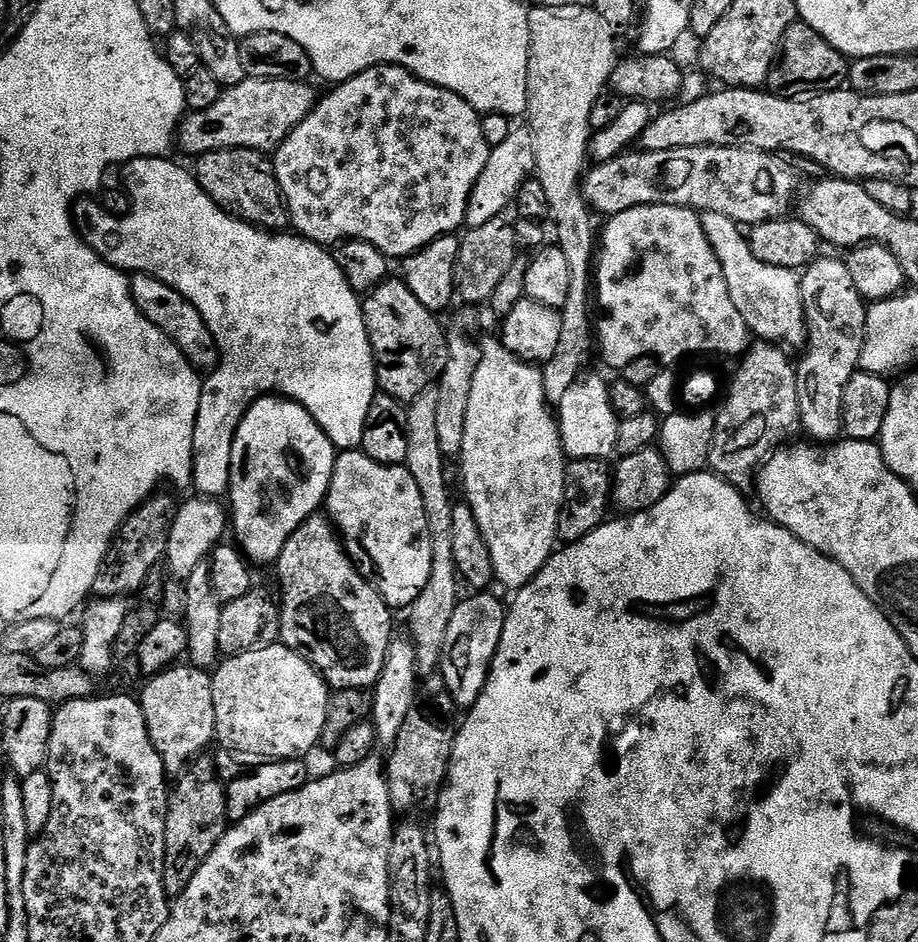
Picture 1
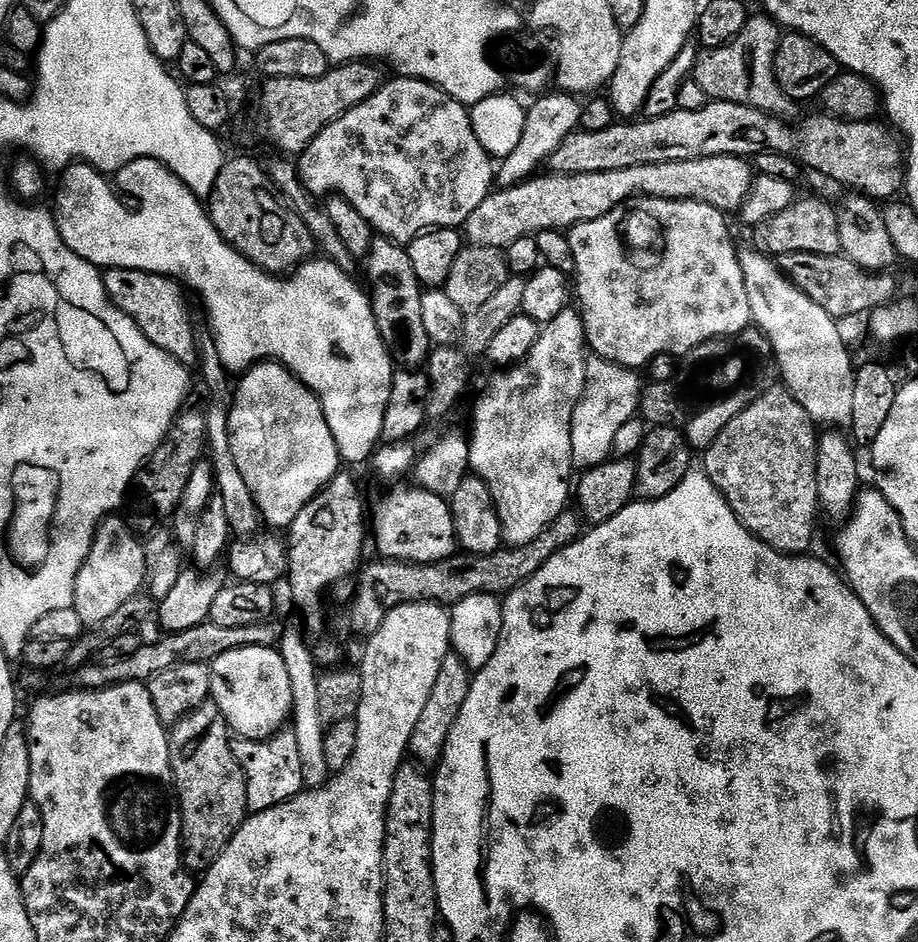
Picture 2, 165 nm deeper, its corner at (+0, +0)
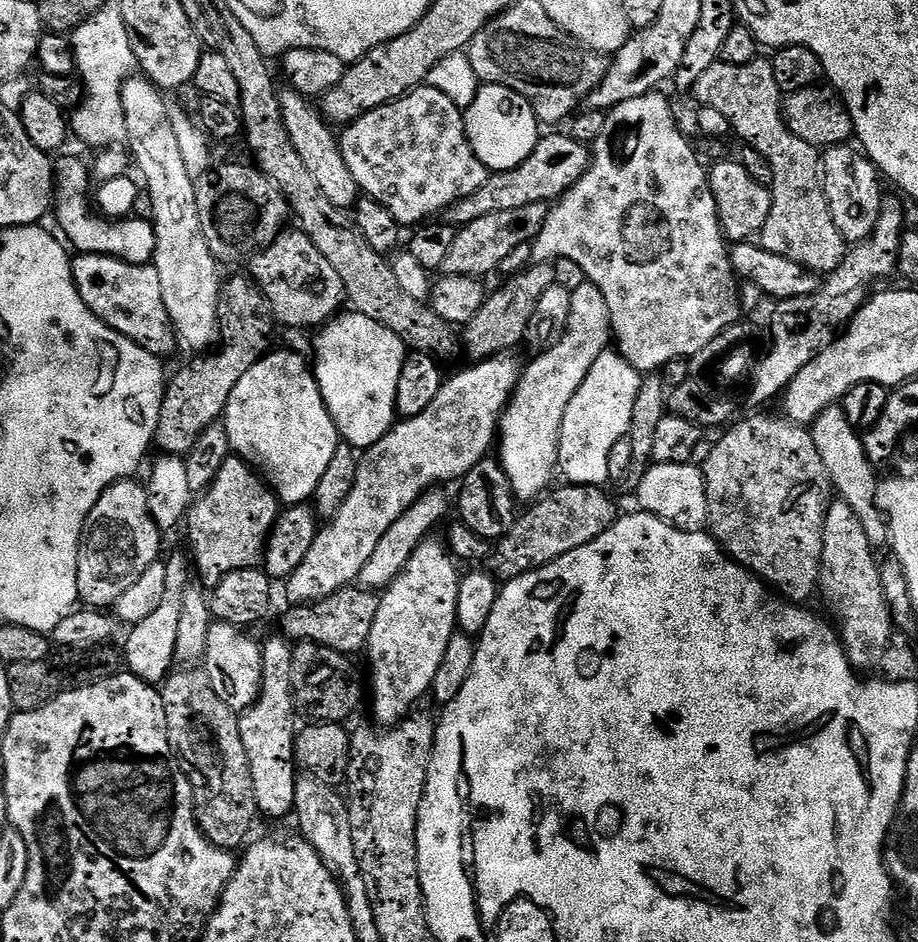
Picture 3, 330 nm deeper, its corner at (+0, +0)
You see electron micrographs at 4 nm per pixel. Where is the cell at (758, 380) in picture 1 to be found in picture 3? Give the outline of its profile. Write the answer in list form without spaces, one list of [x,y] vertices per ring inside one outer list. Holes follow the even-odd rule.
[[[777,414],[737,419],[724,434],[702,461],[710,535],[736,563],[743,564],[765,585],[776,587],[785,601],[808,602],[818,592],[822,526],[830,503],[830,481],[811,431]]]

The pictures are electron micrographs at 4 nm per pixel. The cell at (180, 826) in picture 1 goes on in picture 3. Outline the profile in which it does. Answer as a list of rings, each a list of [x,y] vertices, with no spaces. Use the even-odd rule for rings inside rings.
[[[184,666],[173,671],[163,681],[160,697],[166,710],[168,740],[192,787],[192,800],[196,803],[196,821],[202,834],[214,846],[229,850],[236,850],[236,847],[239,849],[249,839],[247,836],[252,823],[258,820],[254,802],[254,778],[250,778],[250,762],[246,758],[246,746],[242,746],[239,715],[233,712],[230,706],[226,706],[222,698],[218,698],[211,675],[200,666]]]

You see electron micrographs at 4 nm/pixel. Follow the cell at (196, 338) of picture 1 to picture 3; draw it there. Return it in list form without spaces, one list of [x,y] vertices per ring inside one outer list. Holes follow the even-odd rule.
[[[86,252],[72,256],[72,277],[82,302],[106,326],[161,358],[178,348],[176,328],[170,322],[170,314],[166,314],[166,302],[162,302],[162,282],[158,282],[155,263],[131,264],[113,256]]]

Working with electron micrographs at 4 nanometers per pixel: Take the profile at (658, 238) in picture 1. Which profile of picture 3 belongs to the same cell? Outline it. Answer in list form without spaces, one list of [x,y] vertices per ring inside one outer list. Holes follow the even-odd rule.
[[[660,90],[647,92],[638,98],[630,98],[618,106],[607,109],[606,127],[603,128],[602,134],[598,134],[595,144],[591,145],[586,174],[582,174],[580,181],[549,207],[542,230],[530,244],[533,261],[551,262],[561,256],[571,258],[572,261],[578,262],[578,266],[582,266],[585,281],[598,286],[598,290],[602,290],[602,298],[606,298],[606,310],[612,323],[615,347],[620,355],[626,358],[626,362],[630,362],[630,366],[634,366],[641,374],[663,370],[666,362],[699,357],[706,345],[714,342],[718,334],[735,325],[740,320],[739,316],[742,316],[741,289],[738,287],[738,277],[728,257],[729,241],[724,231],[720,229],[718,210],[708,185],[708,168],[700,165],[691,142],[680,133],[680,128],[676,125],[676,116],[672,113],[672,104],[662,93]]]

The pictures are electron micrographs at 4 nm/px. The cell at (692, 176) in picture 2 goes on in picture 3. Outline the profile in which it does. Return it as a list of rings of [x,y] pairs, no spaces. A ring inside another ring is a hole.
[[[531,204],[515,210],[498,210],[498,214],[486,214],[486,218],[474,218],[474,222],[463,225],[457,231],[450,251],[439,271],[445,276],[487,277],[487,272],[495,273],[504,258],[509,257],[518,246],[535,240],[548,216],[548,204]]]

